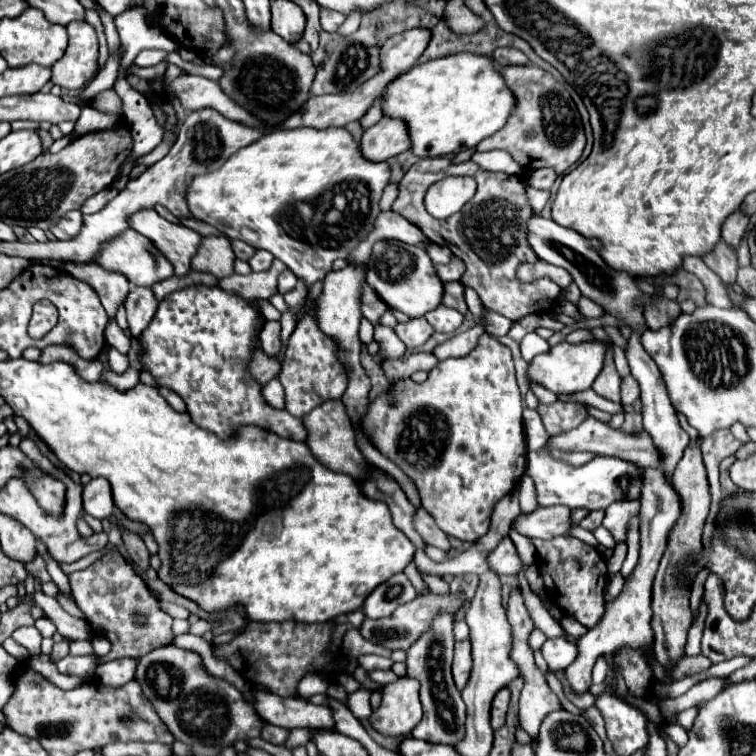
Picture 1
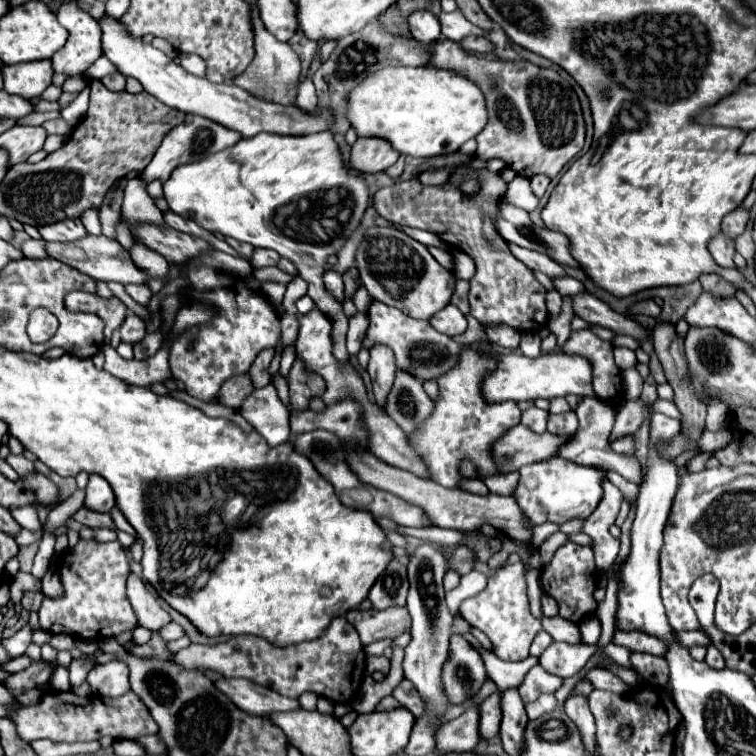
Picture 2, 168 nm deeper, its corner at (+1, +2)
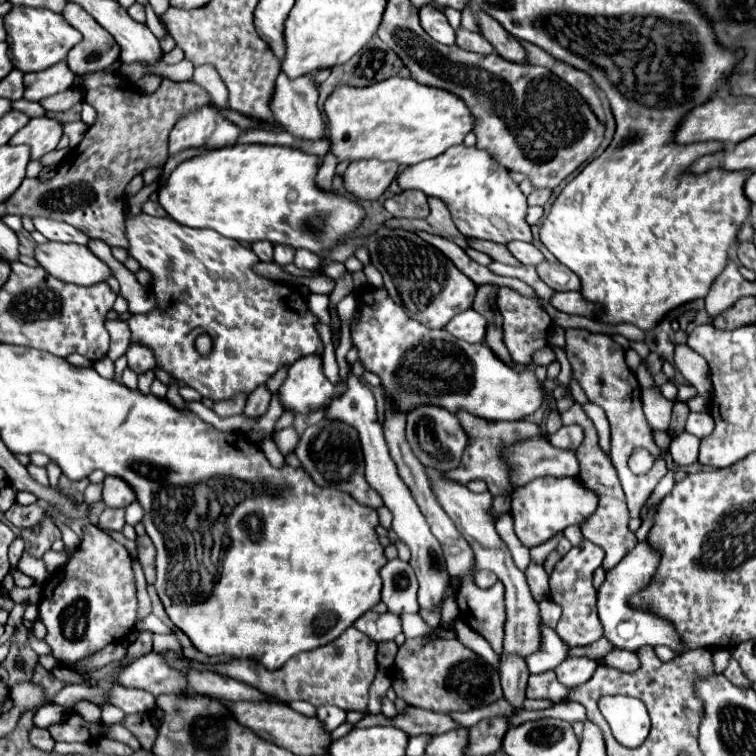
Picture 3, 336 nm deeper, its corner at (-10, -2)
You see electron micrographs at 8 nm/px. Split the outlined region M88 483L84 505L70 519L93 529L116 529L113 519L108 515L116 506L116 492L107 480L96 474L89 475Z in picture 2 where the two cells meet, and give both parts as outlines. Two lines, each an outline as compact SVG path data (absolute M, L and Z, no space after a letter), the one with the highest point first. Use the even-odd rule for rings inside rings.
M96 474L89 475L84 504L86 508L98 513L109 514L116 506L116 492L104 478Z
M84 504L80 507L70 519L74 519L75 521L79 521L83 525L87 527L97 529L97 528L113 528L116 529L115 524L113 523L113 519L111 516L106 513L98 513L98 511L92 511L91 509L86 508Z

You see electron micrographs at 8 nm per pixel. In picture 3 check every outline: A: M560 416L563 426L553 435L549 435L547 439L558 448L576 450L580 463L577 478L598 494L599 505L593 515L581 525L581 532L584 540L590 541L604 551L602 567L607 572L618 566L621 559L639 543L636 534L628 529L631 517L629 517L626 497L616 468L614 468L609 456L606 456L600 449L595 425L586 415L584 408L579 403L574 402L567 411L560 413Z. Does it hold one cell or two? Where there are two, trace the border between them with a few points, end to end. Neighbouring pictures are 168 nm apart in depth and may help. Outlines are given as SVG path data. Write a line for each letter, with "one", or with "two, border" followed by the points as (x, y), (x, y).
A: two, border (563, 424), (576, 423), (582, 430), (582, 441), (576, 450)

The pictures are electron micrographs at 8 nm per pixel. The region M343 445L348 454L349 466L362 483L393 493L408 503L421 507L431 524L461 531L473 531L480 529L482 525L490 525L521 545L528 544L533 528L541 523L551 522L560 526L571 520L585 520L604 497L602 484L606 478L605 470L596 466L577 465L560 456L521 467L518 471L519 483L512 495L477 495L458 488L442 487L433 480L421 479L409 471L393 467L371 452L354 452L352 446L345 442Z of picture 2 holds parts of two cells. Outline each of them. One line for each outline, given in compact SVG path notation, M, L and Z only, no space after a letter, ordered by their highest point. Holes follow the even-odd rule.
M346 445L347 461L349 466L358 475L362 483L373 485L376 489L388 491L397 497L421 507L428 515L431 524L441 528L456 529L461 531L473 531L480 529L482 525L490 525L497 531L504 533L510 540L523 544L528 544L532 537L532 529L526 523L525 515L522 514L517 501L512 495L477 495L462 489L448 489L438 485L433 480L421 479L409 471L393 467L385 461L375 457L371 452L354 452L352 446Z
M555 456L546 461L524 465L518 472L519 483L512 497L532 530L541 523L551 522L560 526L571 520L585 520L604 497L602 484L606 478L605 470L596 466L577 465Z

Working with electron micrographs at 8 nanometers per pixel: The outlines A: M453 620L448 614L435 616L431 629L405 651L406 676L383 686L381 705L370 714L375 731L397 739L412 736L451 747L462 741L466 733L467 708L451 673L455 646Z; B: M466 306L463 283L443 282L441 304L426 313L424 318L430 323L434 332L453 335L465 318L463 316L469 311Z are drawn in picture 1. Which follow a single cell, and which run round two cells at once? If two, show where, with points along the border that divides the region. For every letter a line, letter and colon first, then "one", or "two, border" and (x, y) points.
A: two, border (406, 676), (417, 680), (422, 707), (422, 716), (411, 730), (411, 735)
B: two, border (440, 304), (450, 306), (463, 315)

